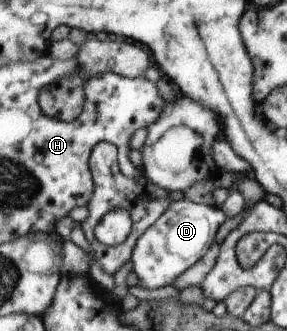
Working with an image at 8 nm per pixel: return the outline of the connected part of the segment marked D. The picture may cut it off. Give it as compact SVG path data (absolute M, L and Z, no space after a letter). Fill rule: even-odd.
M185 197L178 201L173 200L169 210L137 241L132 254L133 269L142 281L141 287L156 289L173 285L177 278L206 255L220 223L226 218L217 206L194 203Z

